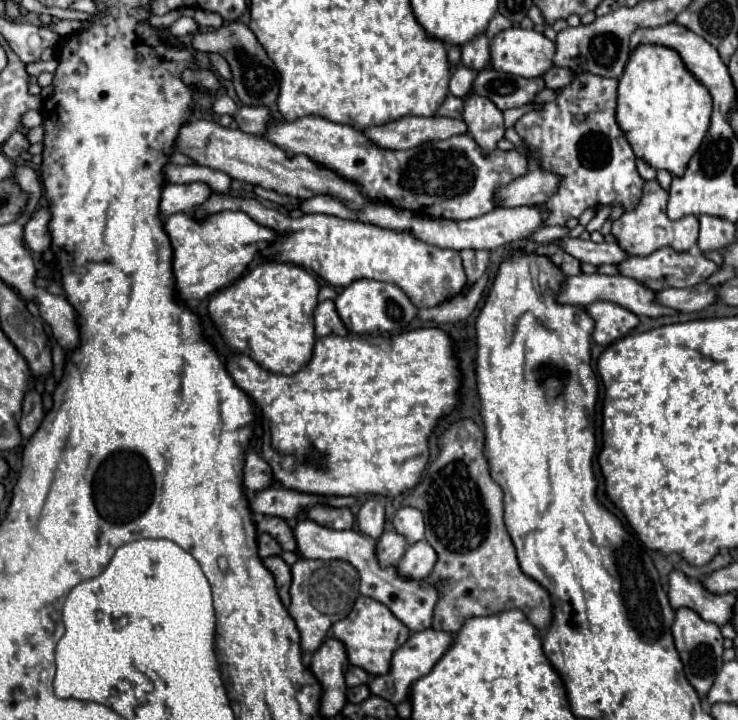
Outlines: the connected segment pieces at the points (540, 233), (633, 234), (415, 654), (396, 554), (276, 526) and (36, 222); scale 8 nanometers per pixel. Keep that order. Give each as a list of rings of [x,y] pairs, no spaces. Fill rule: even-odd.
[[[547,226],[547,228],[539,228],[533,234],[529,234],[529,240],[533,242],[551,242],[557,238],[563,238],[569,234],[569,228],[561,228],[561,226]]]
[[[657,180],[645,182],[639,206],[633,212],[625,212],[619,220],[613,222],[611,234],[615,236],[617,244],[631,256],[649,256],[663,246],[669,246],[675,252],[687,252],[697,242],[699,220],[695,216],[685,216],[683,220],[669,220],[665,206],[667,206],[667,192],[659,186],[659,182]]]
[[[427,628],[423,632],[411,634],[409,640],[393,652],[389,674],[387,676],[385,674],[383,676],[375,676],[371,680],[371,684],[369,684],[371,694],[381,696],[381,698],[389,700],[391,704],[401,704],[409,696],[411,684],[415,680],[419,680],[419,676],[425,676],[427,672],[431,672],[431,668],[435,666],[435,660],[439,660],[439,656],[443,656],[443,652],[451,646],[451,640],[453,640],[451,634],[439,632],[439,630],[433,630],[433,628]]]
[[[383,532],[377,540],[377,548],[375,548],[375,554],[377,554],[377,560],[381,564],[381,568],[389,568],[389,566],[395,566],[403,554],[405,554],[405,548],[407,548],[407,542],[401,534],[397,532]]]
[[[263,516],[263,518],[257,522],[257,530],[259,530],[259,532],[267,532],[267,534],[271,534],[283,550],[297,554],[297,544],[295,544],[293,532],[291,532],[289,524],[287,524],[283,518]]]
[[[43,206],[27,222],[27,226],[25,226],[25,244],[27,244],[29,250],[33,250],[33,252],[45,252],[51,246],[49,220],[51,220],[51,212],[49,212],[47,206]]]

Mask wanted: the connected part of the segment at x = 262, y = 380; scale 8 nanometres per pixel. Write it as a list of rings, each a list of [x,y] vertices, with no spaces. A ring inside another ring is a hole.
[[[419,328],[419,330],[411,330],[411,332],[403,332],[399,336],[369,336],[369,334],[349,334],[349,336],[323,336],[317,338],[315,342],[315,350],[313,356],[309,360],[307,366],[303,366],[297,374],[291,376],[279,376],[273,374],[265,368],[261,368],[259,364],[255,364],[255,360],[251,360],[247,354],[231,354],[227,358],[227,370],[233,376],[235,384],[239,388],[243,388],[253,400],[255,404],[259,404],[261,408],[261,416],[269,422],[269,434],[271,434],[271,442],[263,448],[263,458],[267,460],[267,464],[273,470],[273,476],[277,482],[281,482],[283,488],[289,490],[297,490],[303,494],[315,494],[315,496],[361,496],[361,494],[381,494],[381,496],[389,496],[395,498],[399,494],[403,494],[405,490],[411,490],[419,478],[421,472],[429,460],[429,450],[427,450],[427,436],[433,430],[435,422],[439,420],[441,414],[451,412],[459,398],[457,398],[457,388],[461,384],[459,378],[459,370],[457,370],[457,358],[453,356],[453,342],[451,338],[439,330],[439,328]]]

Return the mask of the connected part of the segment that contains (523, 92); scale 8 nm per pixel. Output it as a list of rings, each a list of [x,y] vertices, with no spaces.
[[[481,70],[473,80],[471,92],[489,98],[499,110],[509,110],[529,104],[543,88],[545,86],[541,78],[527,80],[497,70]]]

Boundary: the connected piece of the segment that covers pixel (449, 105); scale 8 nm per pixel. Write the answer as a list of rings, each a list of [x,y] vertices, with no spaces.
[[[447,96],[443,100],[443,104],[439,106],[439,110],[435,112],[435,116],[445,116],[445,118],[455,118],[459,120],[463,114],[463,100],[461,98],[455,98],[455,96]]]

